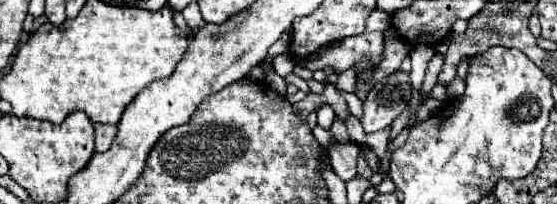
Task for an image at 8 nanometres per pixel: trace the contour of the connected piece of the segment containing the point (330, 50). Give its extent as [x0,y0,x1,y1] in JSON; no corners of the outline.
[300,32,382,72]

